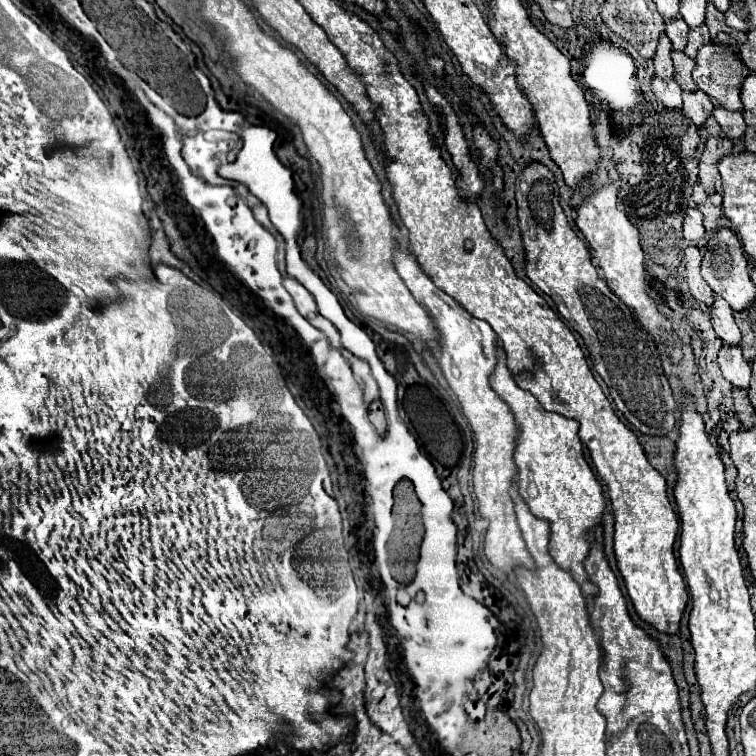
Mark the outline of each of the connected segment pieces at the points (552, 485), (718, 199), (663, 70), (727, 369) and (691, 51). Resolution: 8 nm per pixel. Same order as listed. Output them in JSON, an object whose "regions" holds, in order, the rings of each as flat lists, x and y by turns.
{"regions":[[[504,356,498,358,498,366,490,378,490,384,494,392,510,406,520,426,520,436,516,440,518,492,536,518,550,522,550,556,558,566,572,574,572,578,580,584,586,600,590,600,596,596,594,592,598,588,588,580,584,560,590,554,592,534,598,526,602,526,606,500,600,482,584,458,582,442,578,436,580,424,556,412,546,412,530,392,516,384]],[[710,194,704,202,698,204,698,210,704,214,704,228,708,232,718,230,718,220,722,218,722,194]],[[660,34,660,40,658,40,658,48,656,48,656,56,654,56,654,72,658,78,672,78,674,76,674,68,672,68,672,58,670,58,670,52,672,52,672,42,668,40,666,34]],[[724,344,718,352,718,364,722,368,724,378,734,388,748,388,750,386,750,364,742,358,740,346]],[[702,24,698,28,690,28,688,30,688,44,684,48,684,54,690,58,696,58,696,52,700,46,704,46,706,42,710,42,710,34,708,34,708,26]]]}

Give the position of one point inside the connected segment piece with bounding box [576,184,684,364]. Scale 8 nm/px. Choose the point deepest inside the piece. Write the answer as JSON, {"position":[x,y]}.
{"position":[615,241]}

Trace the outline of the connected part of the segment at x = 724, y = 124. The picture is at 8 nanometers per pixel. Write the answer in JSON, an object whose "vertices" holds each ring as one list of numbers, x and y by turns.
{"vertices":[[716,106,712,114,714,114,716,122,720,124,722,132,726,134,726,138,736,140,736,138,744,136,744,132,746,132,746,122,744,122,744,118,742,118,740,112,730,112,730,110,726,110,726,108]]}

